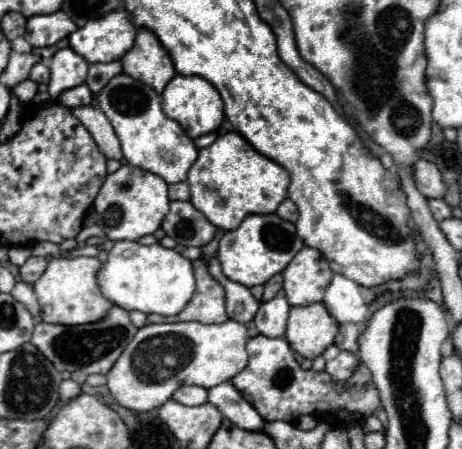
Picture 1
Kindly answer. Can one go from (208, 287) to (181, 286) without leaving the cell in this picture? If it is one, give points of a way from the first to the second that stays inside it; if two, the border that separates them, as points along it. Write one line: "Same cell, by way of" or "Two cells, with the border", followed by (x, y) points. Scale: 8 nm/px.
Two cells, with the border (148, 314), (178, 315), (187, 306), (187, 303), (193, 298), (196, 289), (192, 262)

